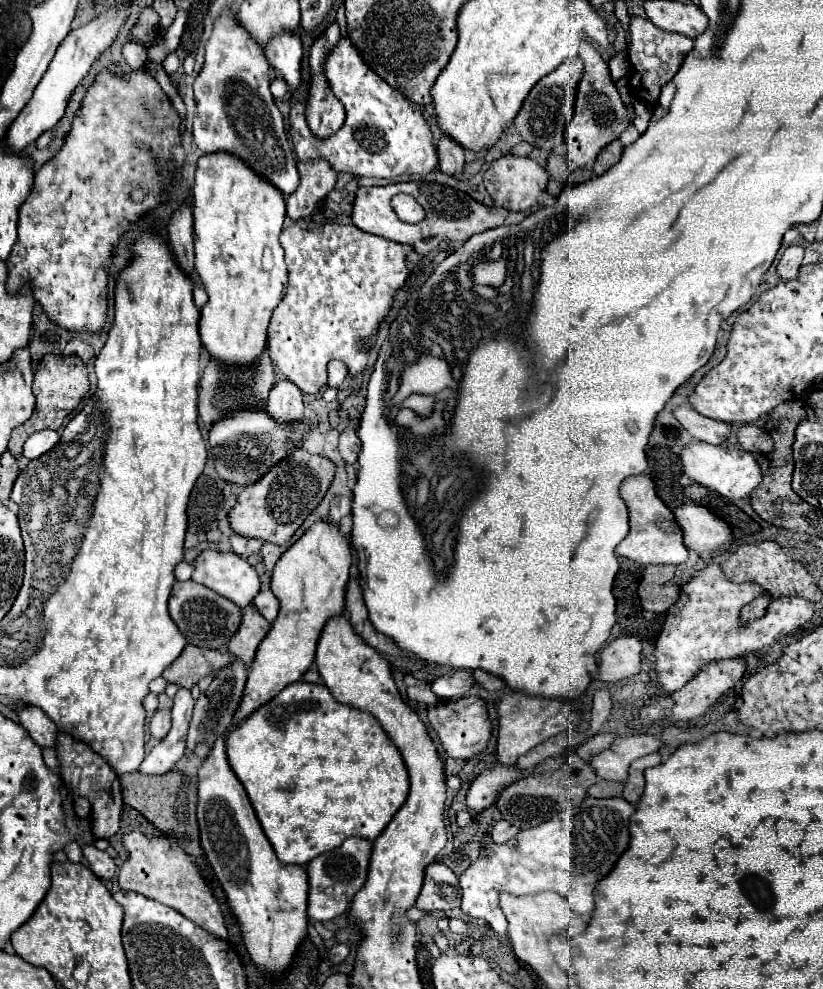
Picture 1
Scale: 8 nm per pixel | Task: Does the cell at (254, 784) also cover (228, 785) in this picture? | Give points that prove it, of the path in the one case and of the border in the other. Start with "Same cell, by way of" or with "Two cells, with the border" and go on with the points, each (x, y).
Two cells, with the border (230, 731), (226, 747), (226, 755), (228, 756), (230, 767), (244, 786), (258, 821), (280, 860)

